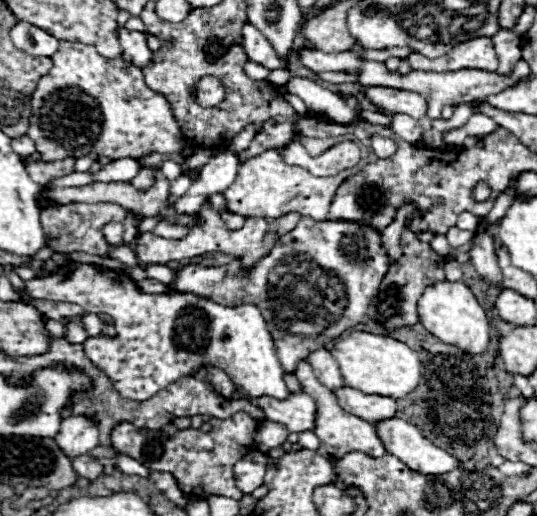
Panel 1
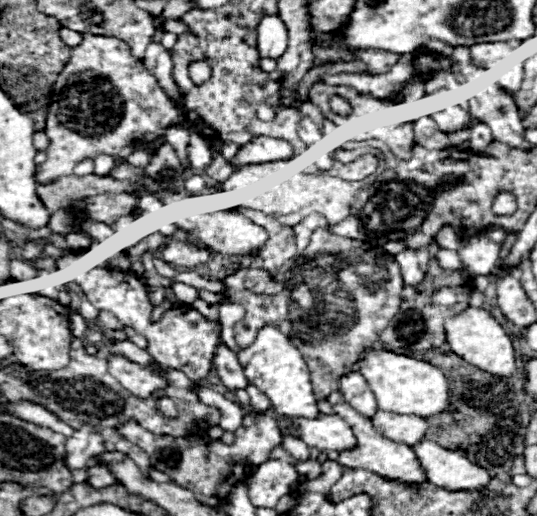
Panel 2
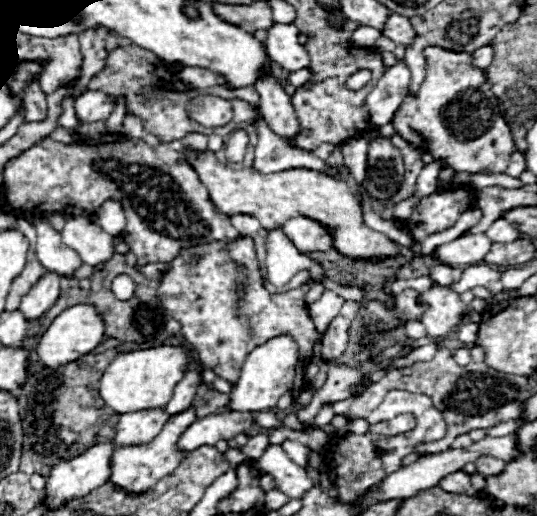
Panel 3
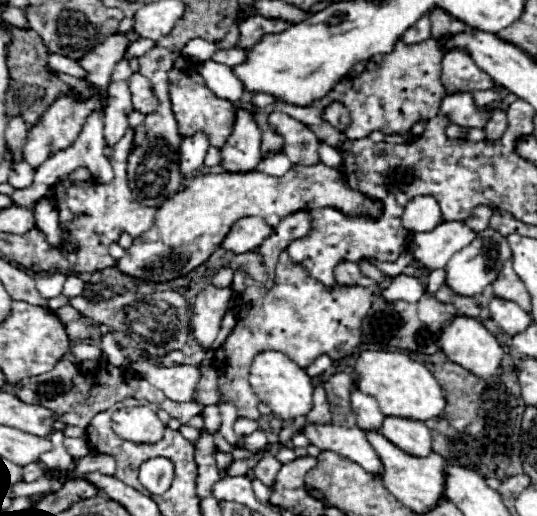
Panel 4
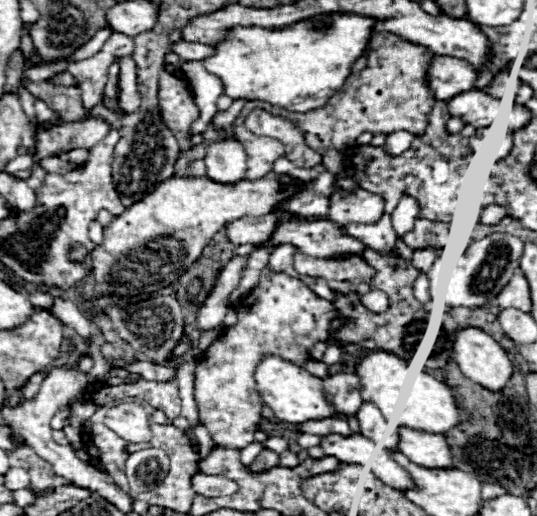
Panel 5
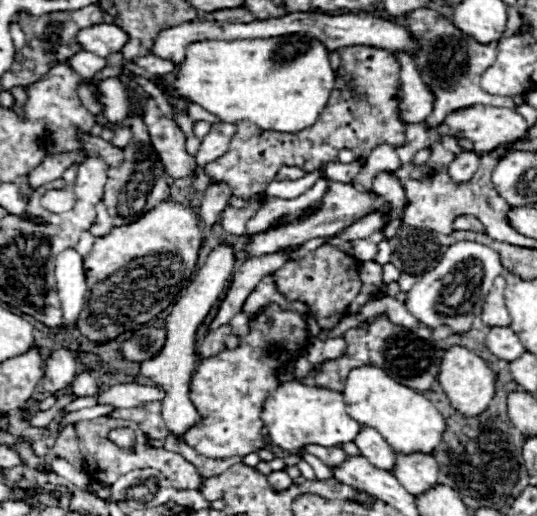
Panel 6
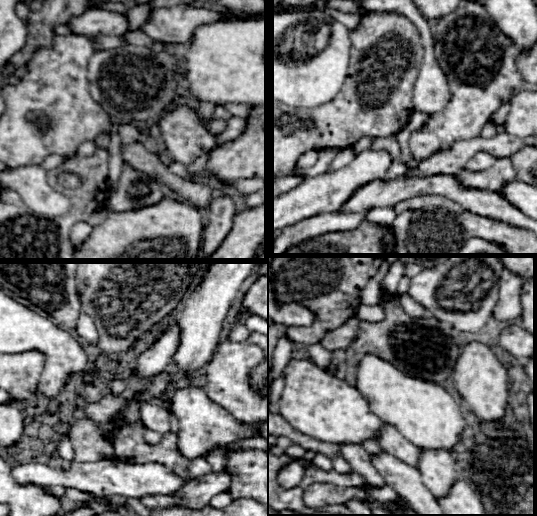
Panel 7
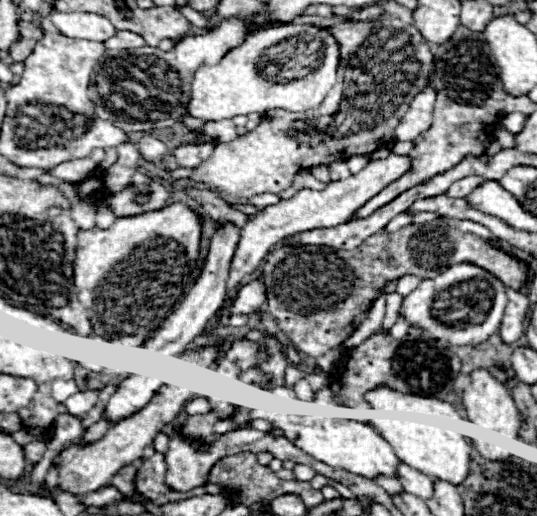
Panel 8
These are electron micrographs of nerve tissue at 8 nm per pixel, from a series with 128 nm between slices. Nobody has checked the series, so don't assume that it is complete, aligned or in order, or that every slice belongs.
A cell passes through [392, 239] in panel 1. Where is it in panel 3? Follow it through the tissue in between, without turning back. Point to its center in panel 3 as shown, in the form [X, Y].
[153, 271]

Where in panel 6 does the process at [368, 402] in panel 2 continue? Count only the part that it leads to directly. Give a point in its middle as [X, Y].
[374, 447]

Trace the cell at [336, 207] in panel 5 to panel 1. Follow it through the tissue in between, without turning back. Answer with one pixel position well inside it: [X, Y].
[265, 187]

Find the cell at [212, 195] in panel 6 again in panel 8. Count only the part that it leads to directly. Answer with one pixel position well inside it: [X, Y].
[204, 300]

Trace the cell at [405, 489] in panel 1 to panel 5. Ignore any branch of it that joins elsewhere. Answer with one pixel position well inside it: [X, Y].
[383, 512]

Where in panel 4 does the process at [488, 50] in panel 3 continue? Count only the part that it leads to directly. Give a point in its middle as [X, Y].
[58, 62]

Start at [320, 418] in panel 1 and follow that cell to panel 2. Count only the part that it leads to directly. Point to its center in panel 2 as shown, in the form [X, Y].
[396, 462]

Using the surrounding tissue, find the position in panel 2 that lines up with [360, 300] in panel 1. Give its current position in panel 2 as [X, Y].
[381, 310]

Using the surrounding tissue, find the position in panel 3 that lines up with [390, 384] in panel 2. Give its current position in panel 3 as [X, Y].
[166, 372]

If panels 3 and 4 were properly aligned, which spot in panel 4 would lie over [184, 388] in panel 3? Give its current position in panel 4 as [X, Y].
[352, 388]

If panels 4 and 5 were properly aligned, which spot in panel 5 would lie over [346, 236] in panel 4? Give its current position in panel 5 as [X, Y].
[338, 233]

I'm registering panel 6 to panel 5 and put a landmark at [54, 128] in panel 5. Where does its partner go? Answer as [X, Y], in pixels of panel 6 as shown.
[46, 150]

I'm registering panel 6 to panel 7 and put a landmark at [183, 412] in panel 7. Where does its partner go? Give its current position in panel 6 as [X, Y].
[171, 422]

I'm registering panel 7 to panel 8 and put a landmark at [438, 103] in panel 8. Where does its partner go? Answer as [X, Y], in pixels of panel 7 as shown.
[442, 88]

